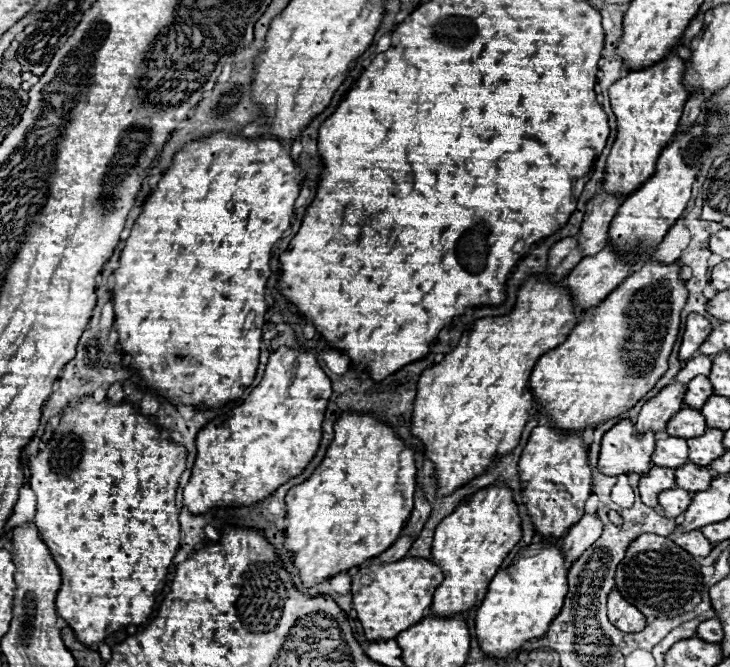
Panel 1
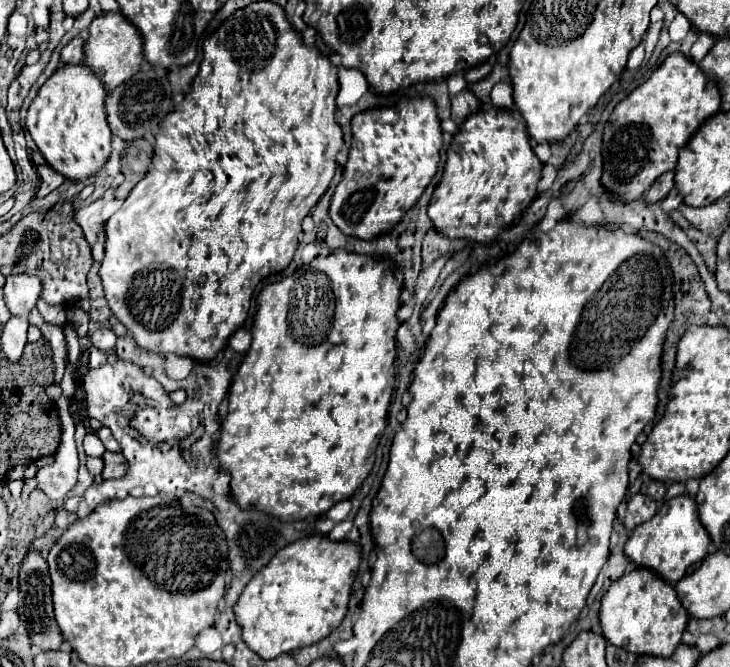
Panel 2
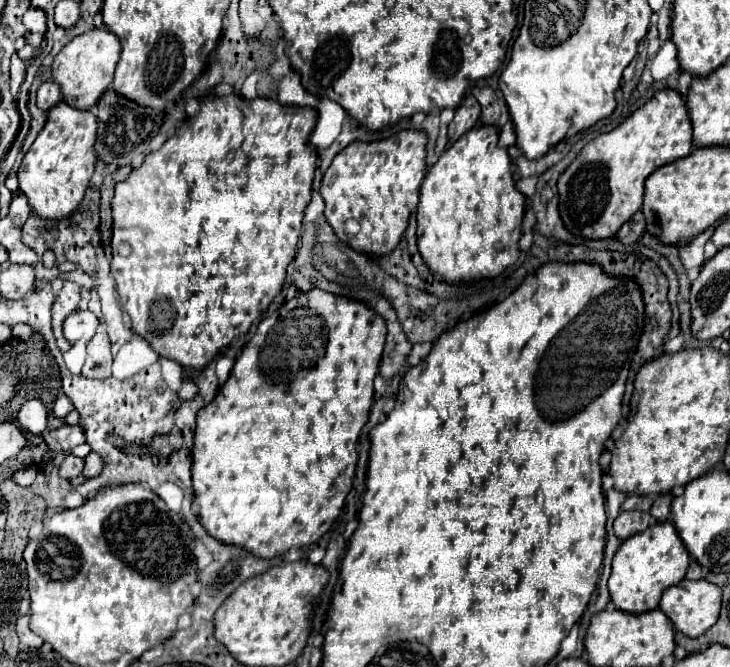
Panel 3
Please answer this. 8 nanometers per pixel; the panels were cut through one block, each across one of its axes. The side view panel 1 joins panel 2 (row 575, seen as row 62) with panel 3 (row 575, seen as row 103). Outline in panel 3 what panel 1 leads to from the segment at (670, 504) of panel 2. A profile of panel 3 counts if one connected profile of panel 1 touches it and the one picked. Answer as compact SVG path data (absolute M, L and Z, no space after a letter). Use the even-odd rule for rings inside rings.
M670 520L654 522L648 530L624 540L614 554L608 588L616 608L632 614L656 610L662 592L684 580L690 566L688 550L684 550L680 536Z

